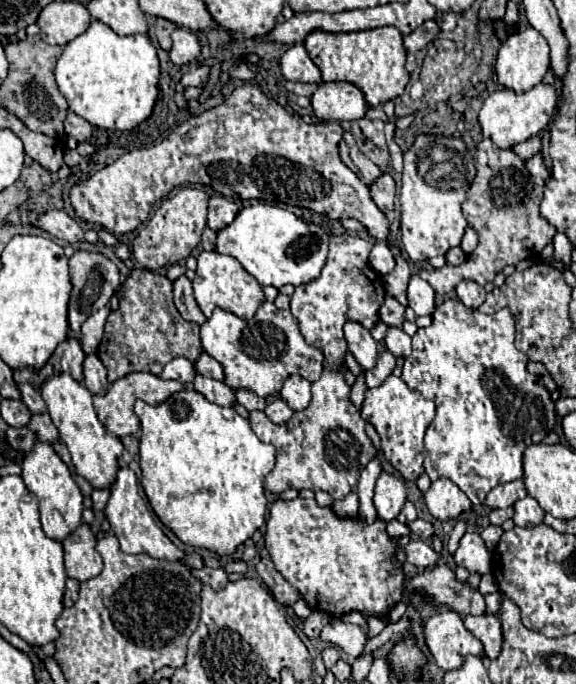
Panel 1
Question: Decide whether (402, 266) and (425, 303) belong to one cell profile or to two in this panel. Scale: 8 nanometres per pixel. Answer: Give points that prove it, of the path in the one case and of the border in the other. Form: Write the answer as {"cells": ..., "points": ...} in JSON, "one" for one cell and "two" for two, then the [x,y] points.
{"cells":"two","points":[[414,273],[411,276],[410,282],[408,283],[407,298],[408,305],[414,310],[414,313],[418,317]]}

